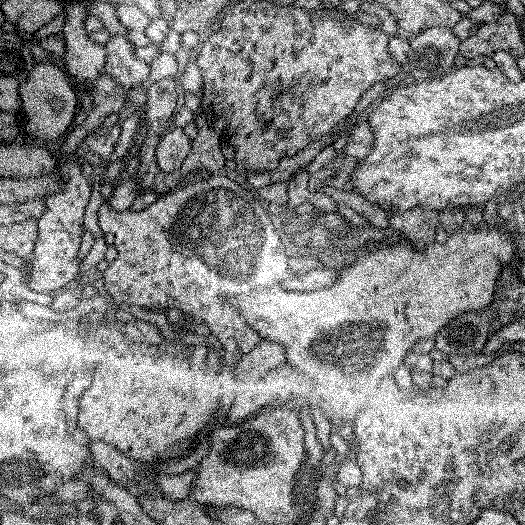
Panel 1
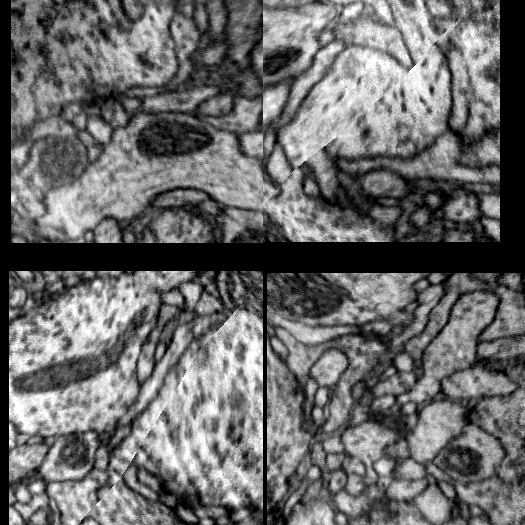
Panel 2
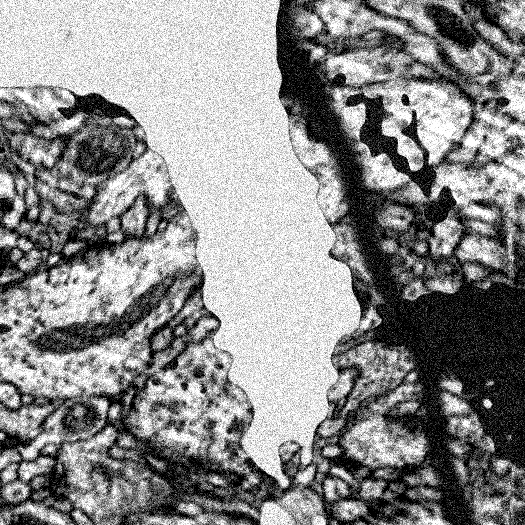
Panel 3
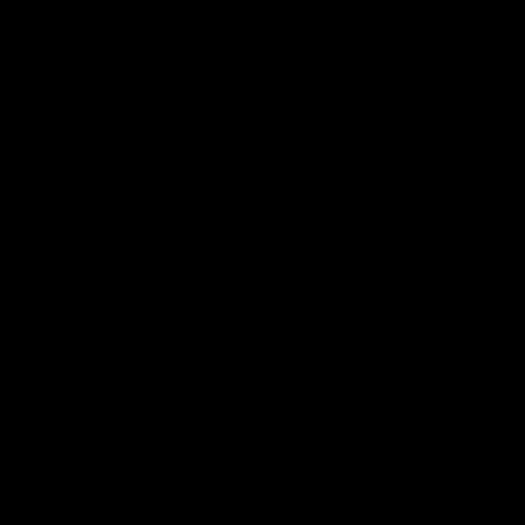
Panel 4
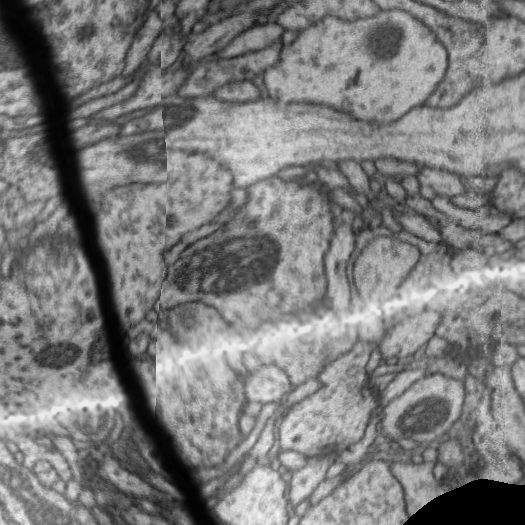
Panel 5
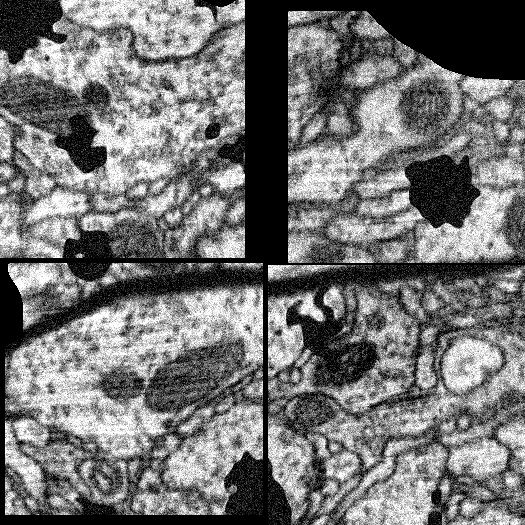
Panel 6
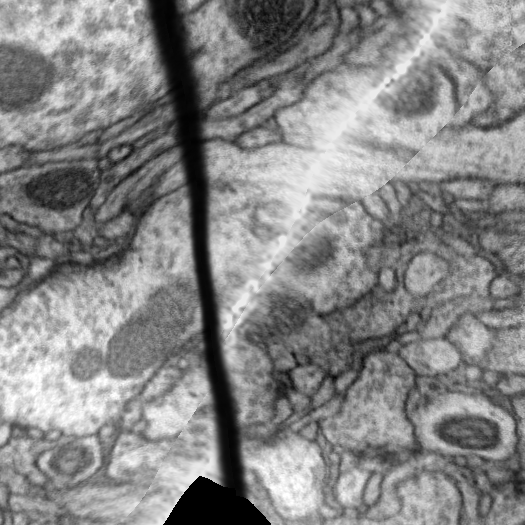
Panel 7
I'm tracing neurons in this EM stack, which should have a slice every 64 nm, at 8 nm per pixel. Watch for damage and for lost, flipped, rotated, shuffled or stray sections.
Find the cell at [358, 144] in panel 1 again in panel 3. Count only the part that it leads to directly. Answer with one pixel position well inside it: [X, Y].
[164, 337]

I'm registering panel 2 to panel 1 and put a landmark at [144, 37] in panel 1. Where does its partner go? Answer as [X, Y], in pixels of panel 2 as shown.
[348, 467]

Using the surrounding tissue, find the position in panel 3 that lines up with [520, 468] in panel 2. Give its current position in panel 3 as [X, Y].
[492, 493]

